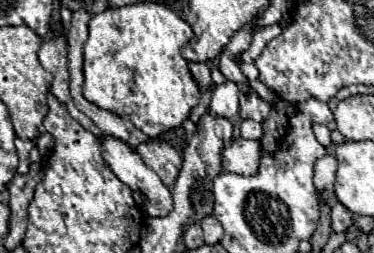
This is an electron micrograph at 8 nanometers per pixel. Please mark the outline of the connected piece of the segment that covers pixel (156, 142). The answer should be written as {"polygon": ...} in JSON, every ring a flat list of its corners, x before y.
{"polygon":[[148,139,138,145,138,153,142,155,142,161,158,173,158,177,164,181,166,187,172,187,180,167,182,167,182,149,172,141,160,141,160,139]]}

